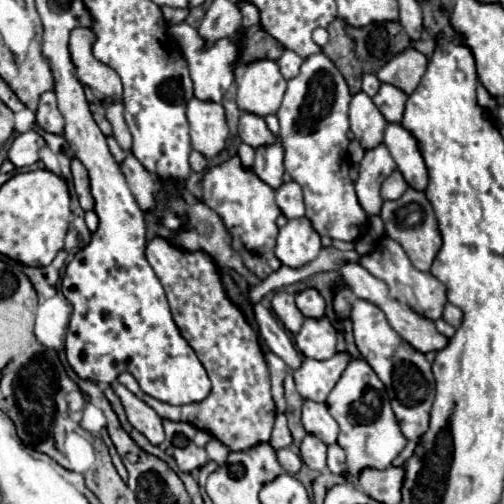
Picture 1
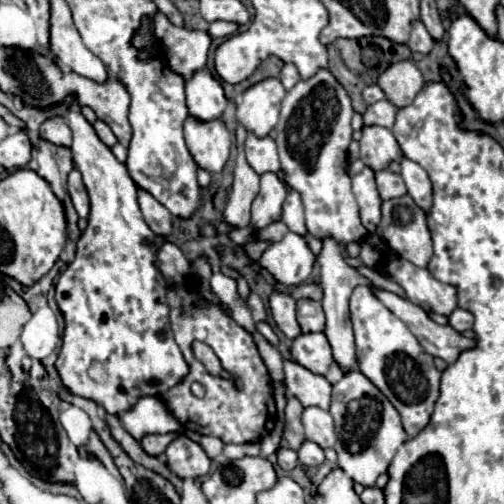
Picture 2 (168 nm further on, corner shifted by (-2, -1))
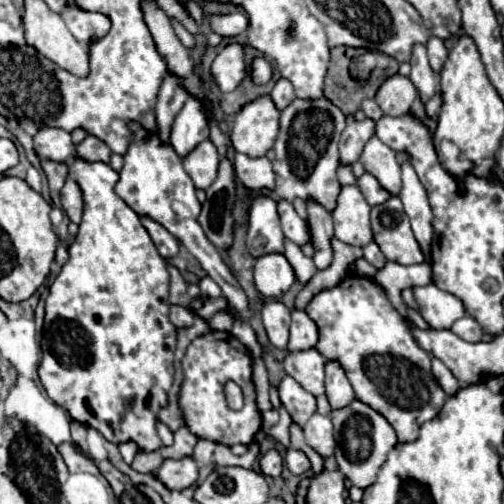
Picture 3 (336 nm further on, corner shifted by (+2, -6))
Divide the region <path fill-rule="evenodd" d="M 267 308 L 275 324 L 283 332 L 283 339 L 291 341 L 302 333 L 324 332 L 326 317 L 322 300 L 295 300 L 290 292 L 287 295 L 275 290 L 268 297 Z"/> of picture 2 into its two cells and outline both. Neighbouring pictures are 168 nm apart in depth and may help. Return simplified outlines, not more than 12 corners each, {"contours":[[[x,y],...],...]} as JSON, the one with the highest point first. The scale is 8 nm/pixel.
{"contours":[[[275,290],[266,305],[283,339],[302,334],[296,300],[290,292]],[[296,300],[301,333],[324,332],[322,300]]]}

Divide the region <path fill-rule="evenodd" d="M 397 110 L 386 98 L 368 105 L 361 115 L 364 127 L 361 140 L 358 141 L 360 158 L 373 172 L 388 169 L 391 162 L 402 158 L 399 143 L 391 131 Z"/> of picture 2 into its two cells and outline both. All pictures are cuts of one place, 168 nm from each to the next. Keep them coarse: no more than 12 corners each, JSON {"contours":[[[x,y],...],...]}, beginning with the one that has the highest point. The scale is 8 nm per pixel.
{"contours":[[[383,99],[361,115],[364,128],[392,129],[398,108]],[[362,129],[360,158],[375,171],[402,158],[392,131]]]}

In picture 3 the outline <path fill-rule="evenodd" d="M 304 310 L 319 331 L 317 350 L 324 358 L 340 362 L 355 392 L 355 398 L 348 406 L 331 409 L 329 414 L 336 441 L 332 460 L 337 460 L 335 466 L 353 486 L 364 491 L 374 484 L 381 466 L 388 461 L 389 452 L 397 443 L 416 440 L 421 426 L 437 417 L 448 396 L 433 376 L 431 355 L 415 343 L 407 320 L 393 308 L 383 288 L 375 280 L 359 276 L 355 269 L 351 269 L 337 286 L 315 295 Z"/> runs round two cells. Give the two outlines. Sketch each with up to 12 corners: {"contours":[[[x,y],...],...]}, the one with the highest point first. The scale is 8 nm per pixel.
{"contours":[[[375,280],[304,310],[355,398],[416,440],[448,396]],[[357,398],[331,409],[332,460],[353,486],[374,484],[395,429]]]}

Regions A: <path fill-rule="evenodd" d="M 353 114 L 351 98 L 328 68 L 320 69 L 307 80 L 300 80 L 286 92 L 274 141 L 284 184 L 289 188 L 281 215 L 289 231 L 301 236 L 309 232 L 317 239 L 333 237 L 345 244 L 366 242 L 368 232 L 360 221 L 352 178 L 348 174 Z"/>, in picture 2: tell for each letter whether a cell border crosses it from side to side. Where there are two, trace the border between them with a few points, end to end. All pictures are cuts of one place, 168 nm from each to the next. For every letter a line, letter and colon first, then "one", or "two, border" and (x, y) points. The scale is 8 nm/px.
A: two, border (289, 189), (293, 189), (300, 197), (304, 211), (305, 227), (308, 231)

